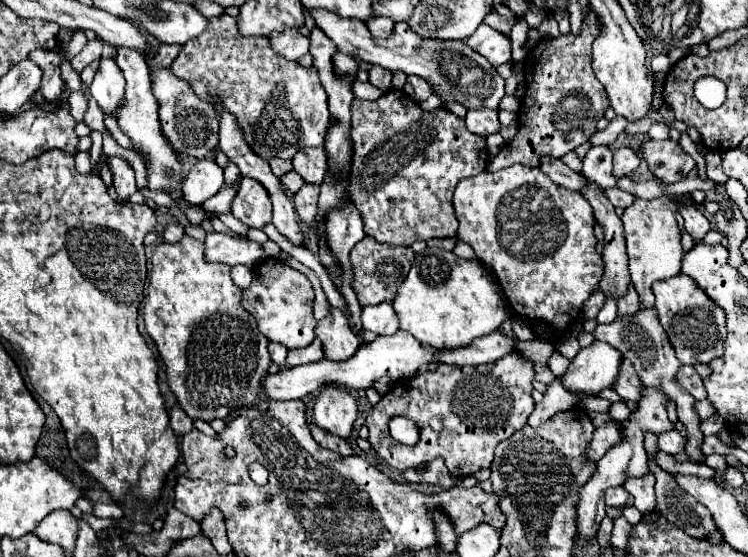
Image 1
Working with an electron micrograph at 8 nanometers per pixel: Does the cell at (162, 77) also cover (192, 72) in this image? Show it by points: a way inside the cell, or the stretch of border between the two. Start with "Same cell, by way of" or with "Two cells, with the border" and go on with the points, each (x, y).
Two cells, with the border (171, 67), (174, 75), (188, 81), (189, 86), (192, 86), (194, 93), (200, 99), (214, 105)

